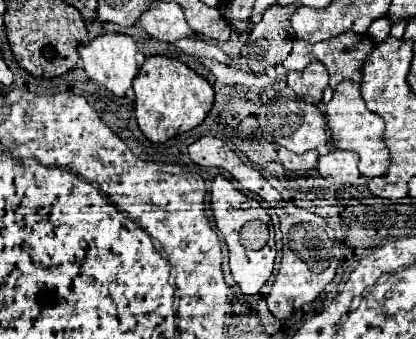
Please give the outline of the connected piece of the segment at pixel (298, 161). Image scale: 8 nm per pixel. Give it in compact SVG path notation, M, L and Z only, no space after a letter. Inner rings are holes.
M279 148L277 154L279 154L279 160L283 162L283 166L287 170L303 170L303 172L315 168L317 158L319 158L317 150L309 150L305 154L293 154L293 152L285 150L285 148Z

